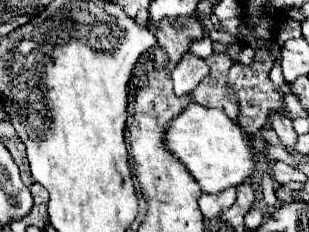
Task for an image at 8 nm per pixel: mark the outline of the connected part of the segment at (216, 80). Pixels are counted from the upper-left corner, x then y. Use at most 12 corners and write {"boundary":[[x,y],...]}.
{"boundary":[[213,52],[205,62],[211,72],[193,90],[193,100],[219,108],[237,122],[227,72],[233,60]]}

